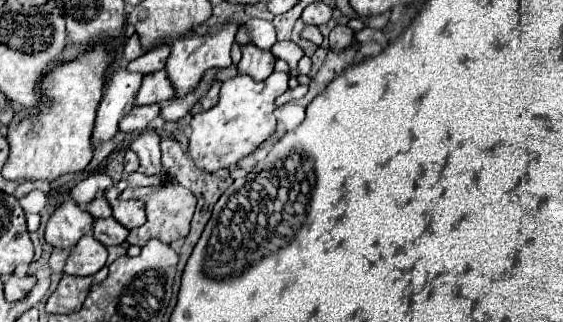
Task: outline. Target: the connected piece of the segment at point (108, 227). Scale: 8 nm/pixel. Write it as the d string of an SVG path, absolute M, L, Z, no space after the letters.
M103 218L103 220L95 220L95 228L93 228L93 236L103 242L105 246L115 246L115 244L123 244L127 238L129 230L125 226L121 226L115 218Z

